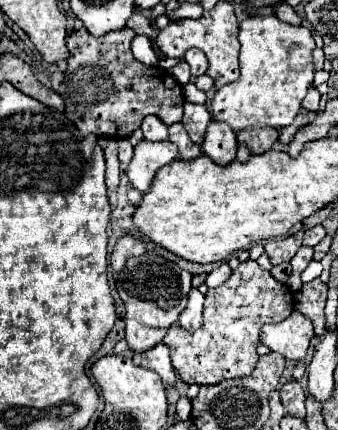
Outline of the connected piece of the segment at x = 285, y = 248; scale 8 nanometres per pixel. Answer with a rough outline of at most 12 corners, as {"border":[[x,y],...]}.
{"border":[[304,232],[264,244],[272,266],[290,262],[302,246]]}

